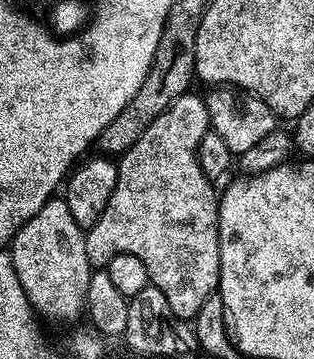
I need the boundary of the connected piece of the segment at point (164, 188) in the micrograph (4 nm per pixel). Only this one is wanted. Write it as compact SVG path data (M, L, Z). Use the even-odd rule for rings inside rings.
M192 95L174 98L174 102L146 126L146 134L119 157L114 194L110 194L102 218L84 233L86 258L93 269L107 269L114 254L134 254L134 258L139 258L146 266L151 287L166 294L166 302L170 302L170 310L174 310L179 320L189 322L195 321L198 310L202 310L202 302L213 296L220 286L220 201L217 189L212 189L215 188L213 181L208 179L202 166L198 166L196 157L202 134L210 131L208 111L204 96Z

